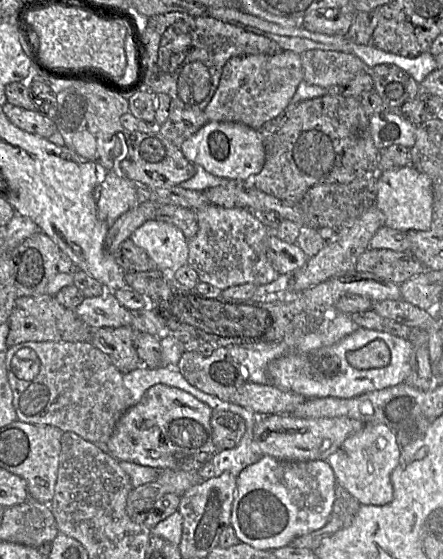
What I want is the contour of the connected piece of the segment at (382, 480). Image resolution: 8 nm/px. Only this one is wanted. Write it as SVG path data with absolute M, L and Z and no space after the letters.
M366 423L361 431L347 437L326 460L336 476L337 484L361 504L381 506L393 499L391 473L399 463L401 449L394 431L389 427L379 423Z

